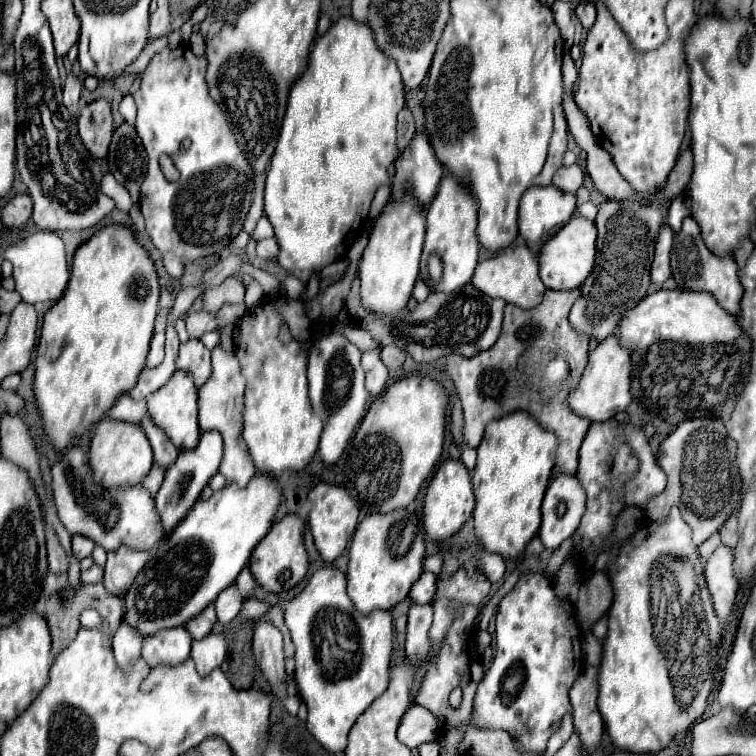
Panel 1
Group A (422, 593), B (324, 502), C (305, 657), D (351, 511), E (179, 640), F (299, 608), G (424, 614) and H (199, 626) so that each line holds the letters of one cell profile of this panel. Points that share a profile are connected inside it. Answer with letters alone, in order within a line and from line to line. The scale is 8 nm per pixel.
A
B D
C F
E
G
H

